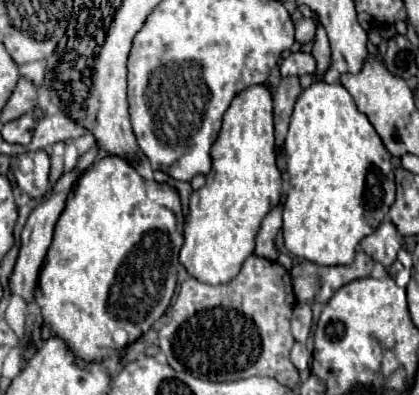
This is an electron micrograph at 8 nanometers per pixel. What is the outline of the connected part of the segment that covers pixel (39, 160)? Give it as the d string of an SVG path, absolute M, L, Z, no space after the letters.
M26 151L16 157L16 183L32 199L44 197L48 191L50 157L46 151Z

